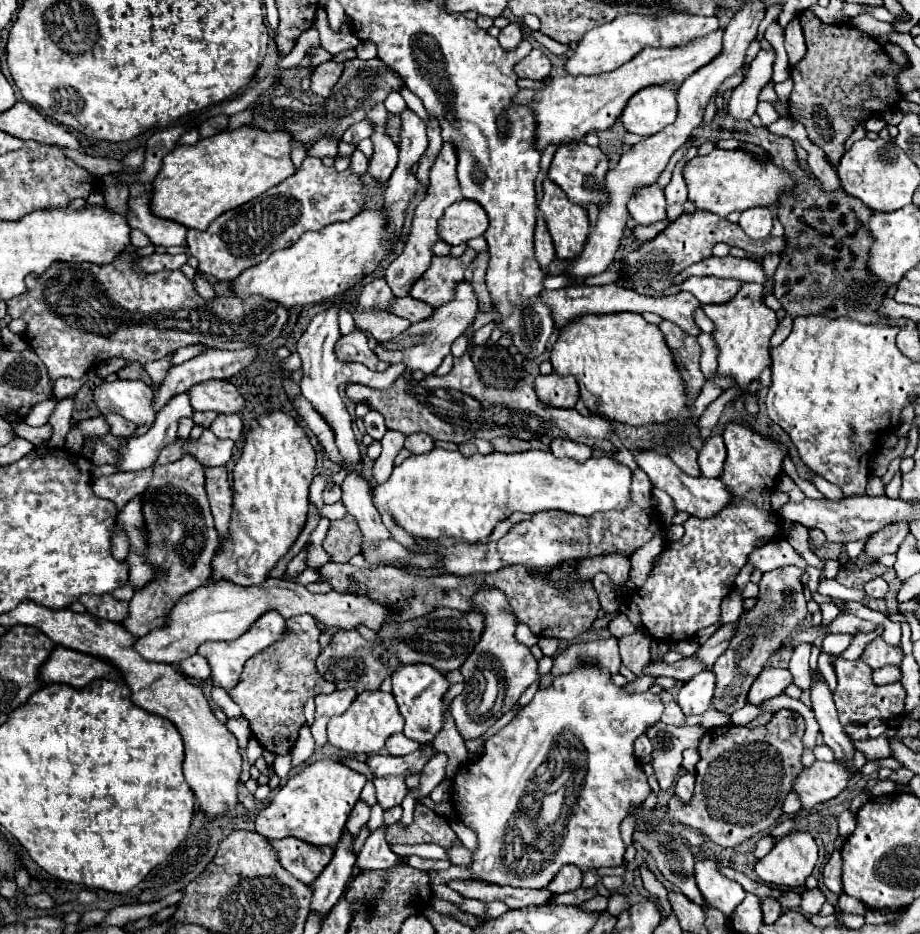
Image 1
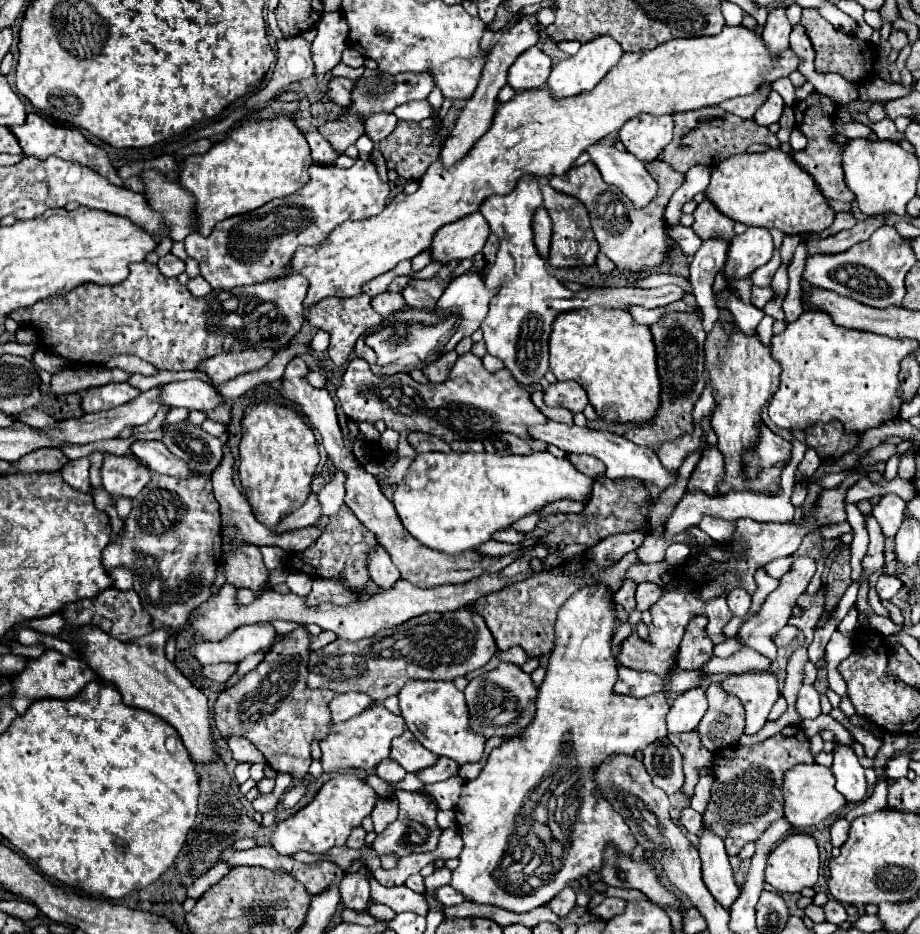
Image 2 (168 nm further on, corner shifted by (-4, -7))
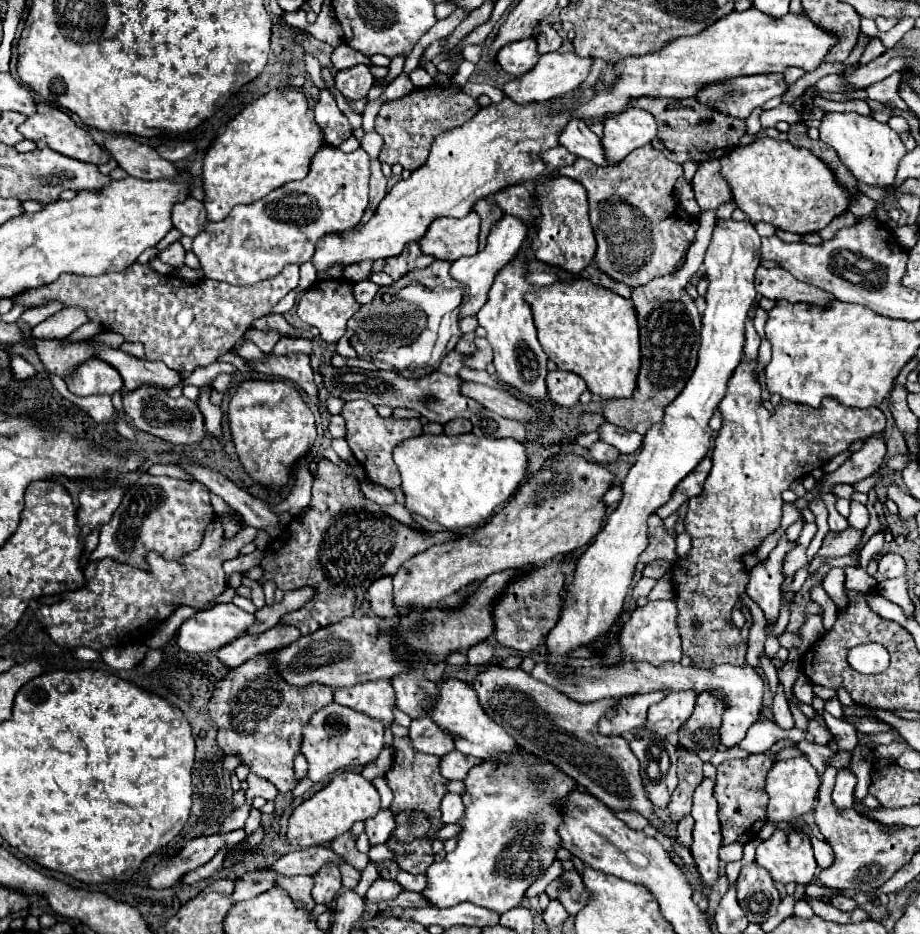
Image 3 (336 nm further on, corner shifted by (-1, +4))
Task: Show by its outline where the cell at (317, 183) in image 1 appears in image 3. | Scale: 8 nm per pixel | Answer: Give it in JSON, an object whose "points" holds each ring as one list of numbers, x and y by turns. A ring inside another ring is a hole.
{"points":[[322,147,312,159,308,177,302,181,290,181,256,203,236,205,220,223,208,223,206,229,194,239,194,255,200,259,202,271,208,279,226,281,230,285,254,285,262,279,274,277,288,263,306,263,314,253,316,241,324,235,342,233,354,229,360,223,368,207,368,181,370,159,364,149,342,153,338,147]]}

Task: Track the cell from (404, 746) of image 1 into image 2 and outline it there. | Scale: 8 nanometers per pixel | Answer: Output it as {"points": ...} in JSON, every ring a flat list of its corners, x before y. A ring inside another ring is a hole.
{"points":[[407,730,403,736,395,738,391,744,391,758,401,764,407,772,417,772,423,770,431,764,435,764,437,756,433,752,429,752,427,748,423,748,413,734]]}

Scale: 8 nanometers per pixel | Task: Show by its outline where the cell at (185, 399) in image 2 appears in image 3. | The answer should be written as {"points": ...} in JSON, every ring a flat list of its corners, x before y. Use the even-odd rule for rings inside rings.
{"points":[[96,345,94,355,116,367,116,371,122,375,124,391,132,391,142,385,158,385,164,389,182,385,180,373,168,369,162,361,136,359,130,353,124,353,122,349,112,349,108,345]]}

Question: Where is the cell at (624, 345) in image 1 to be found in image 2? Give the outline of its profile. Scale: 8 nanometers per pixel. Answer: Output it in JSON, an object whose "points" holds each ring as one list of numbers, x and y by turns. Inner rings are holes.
{"points":[[591,306,563,312,553,322,549,354,555,378,581,384,601,420,647,424,655,416,661,392,655,342,649,326,637,324,627,310]]}

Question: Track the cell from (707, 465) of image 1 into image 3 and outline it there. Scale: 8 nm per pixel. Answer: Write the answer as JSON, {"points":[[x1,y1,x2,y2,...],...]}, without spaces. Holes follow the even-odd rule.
{"points":[[708,457,702,459,700,465,698,465,688,477,684,477,684,481,680,481,680,485,676,485,676,489,674,489,674,493,672,493,668,505,662,505,656,513,658,513,662,519,666,519,666,517,672,515,682,503,686,503,690,497,700,495,700,493,702,493,702,487,704,487,704,481,706,481,706,477,708,477,710,467,712,467,712,461,710,461]]}

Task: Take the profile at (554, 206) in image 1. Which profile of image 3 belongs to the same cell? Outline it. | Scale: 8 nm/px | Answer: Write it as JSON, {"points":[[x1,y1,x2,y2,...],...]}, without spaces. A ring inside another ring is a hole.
{"points":[[554,177,538,185,538,205,542,211,542,221,538,229,540,247,536,249,536,259,574,275,586,269,596,253,596,239,588,219,586,189,568,177]]}

